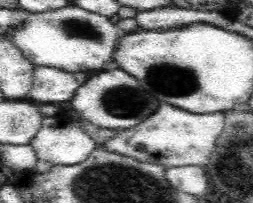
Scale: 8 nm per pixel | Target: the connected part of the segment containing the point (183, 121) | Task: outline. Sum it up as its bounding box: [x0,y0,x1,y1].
[104,104,224,168]

